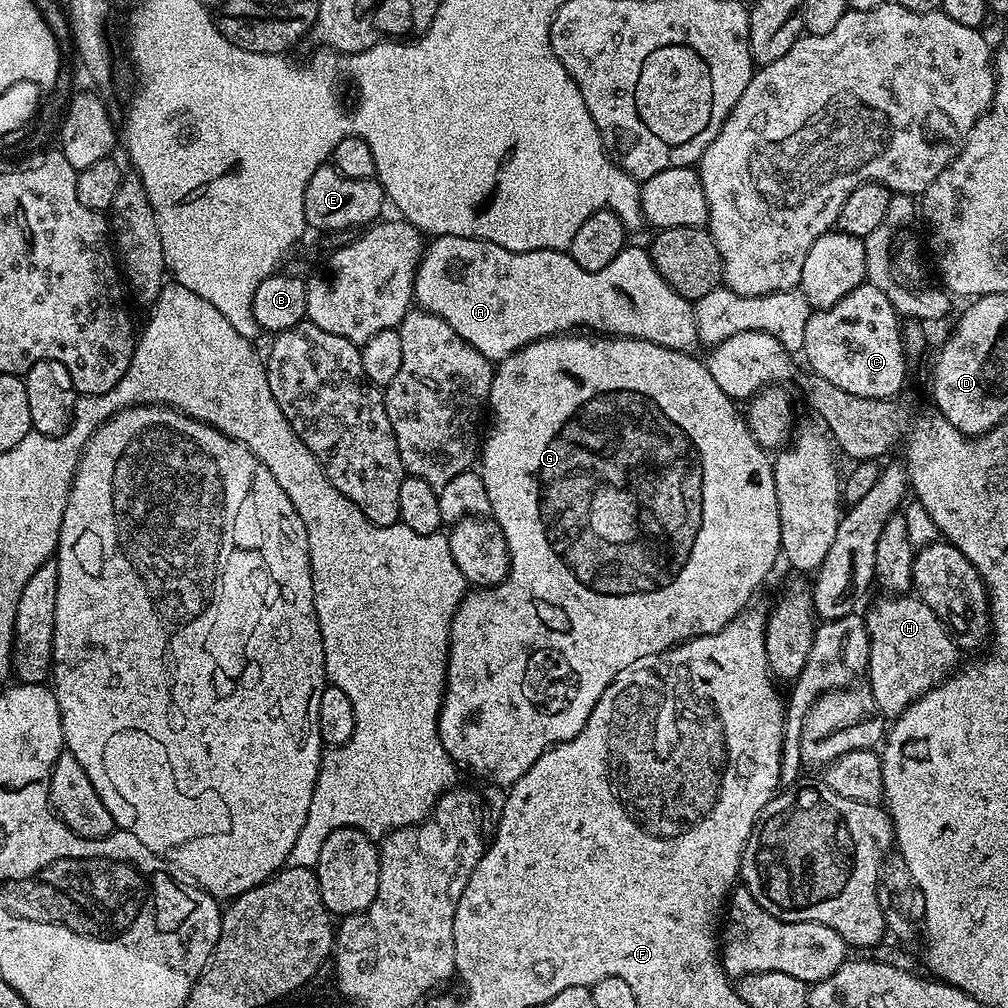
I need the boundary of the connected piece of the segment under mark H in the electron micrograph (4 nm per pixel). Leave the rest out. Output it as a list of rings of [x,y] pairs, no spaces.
[[[896,594],[888,598],[888,604],[876,604],[864,616],[864,624],[868,627],[870,638],[870,654],[868,655],[867,687],[872,689],[872,697],[878,710],[886,718],[902,715],[918,697],[926,694],[957,667],[956,652],[958,644],[947,632],[945,621],[940,620],[930,606],[926,606],[915,595]]]

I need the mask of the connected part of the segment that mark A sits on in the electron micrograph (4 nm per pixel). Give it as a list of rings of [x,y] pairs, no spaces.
[[[438,236],[425,247],[424,256],[420,260],[420,265],[416,271],[414,300],[423,311],[432,312],[434,315],[442,317],[467,344],[472,346],[474,350],[478,350],[478,354],[485,356],[489,362],[499,362],[506,359],[507,356],[513,356],[519,348],[525,348],[528,344],[533,344],[535,340],[540,340],[544,336],[572,334],[577,330],[587,330],[592,334],[603,334],[608,338],[645,340],[646,342],[661,344],[663,348],[669,348],[675,352],[689,354],[695,353],[697,351],[695,348],[698,347],[693,305],[686,298],[678,295],[662,278],[662,274],[658,274],[654,262],[648,256],[648,249],[644,246],[641,246],[641,248],[625,246],[618,254],[618,258],[614,258],[614,262],[610,262],[610,266],[606,266],[597,272],[587,272],[578,267],[572,261],[571,255],[564,250],[547,248],[546,250],[534,250],[533,252],[511,252],[494,242],[486,242],[485,240],[475,240],[465,236]]]

